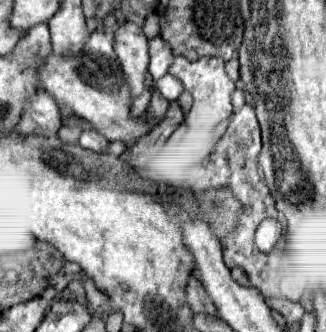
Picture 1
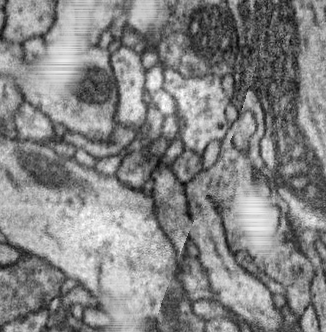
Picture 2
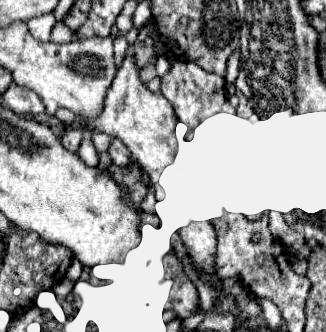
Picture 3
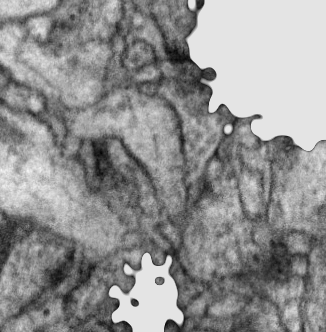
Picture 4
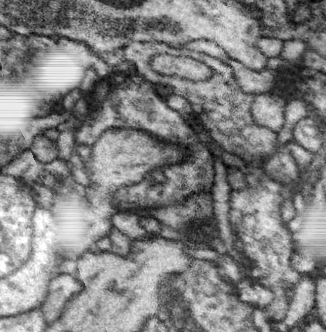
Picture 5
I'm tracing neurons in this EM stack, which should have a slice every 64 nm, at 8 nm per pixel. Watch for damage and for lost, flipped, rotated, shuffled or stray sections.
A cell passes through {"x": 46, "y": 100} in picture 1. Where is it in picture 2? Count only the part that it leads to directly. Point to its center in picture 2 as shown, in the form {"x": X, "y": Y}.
{"x": 33, "y": 125}

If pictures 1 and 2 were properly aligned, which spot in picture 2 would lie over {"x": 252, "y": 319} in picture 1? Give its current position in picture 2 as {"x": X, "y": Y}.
{"x": 256, "y": 303}

